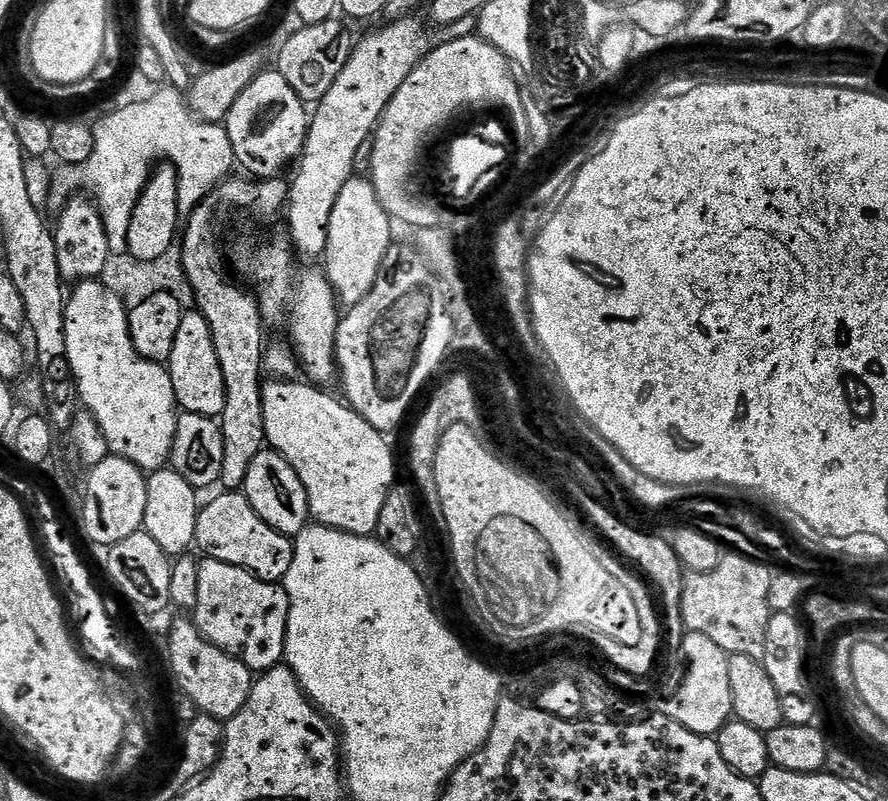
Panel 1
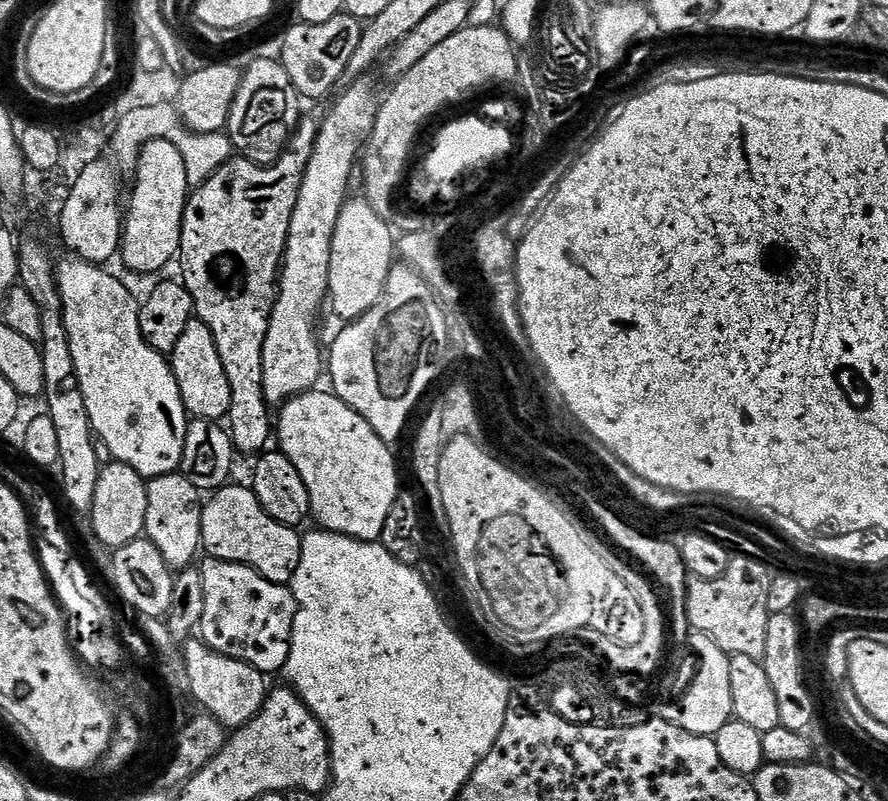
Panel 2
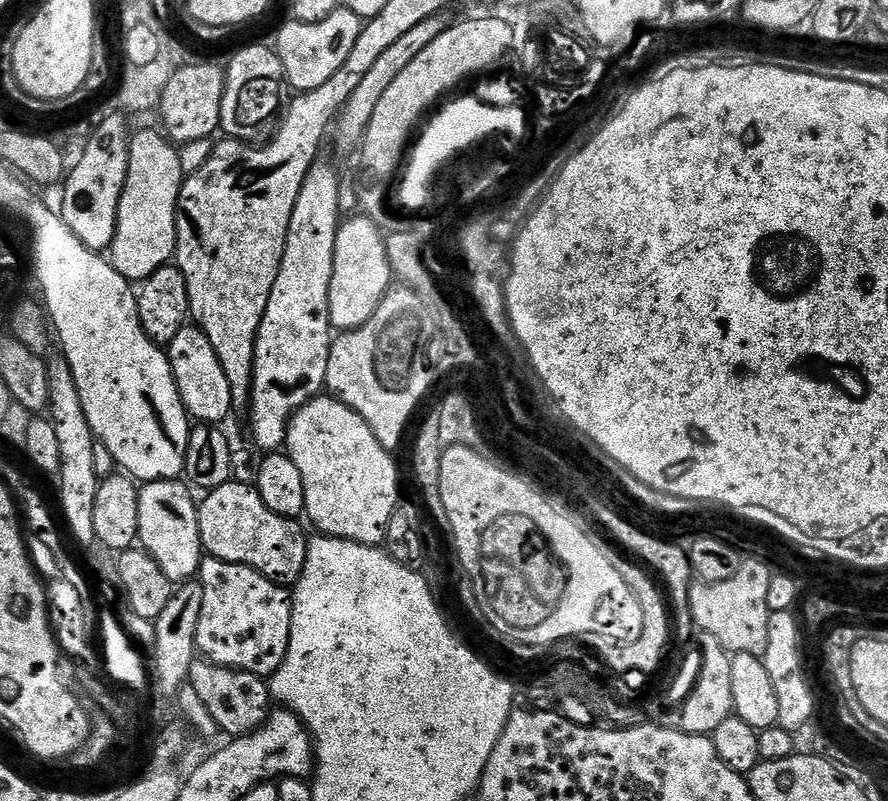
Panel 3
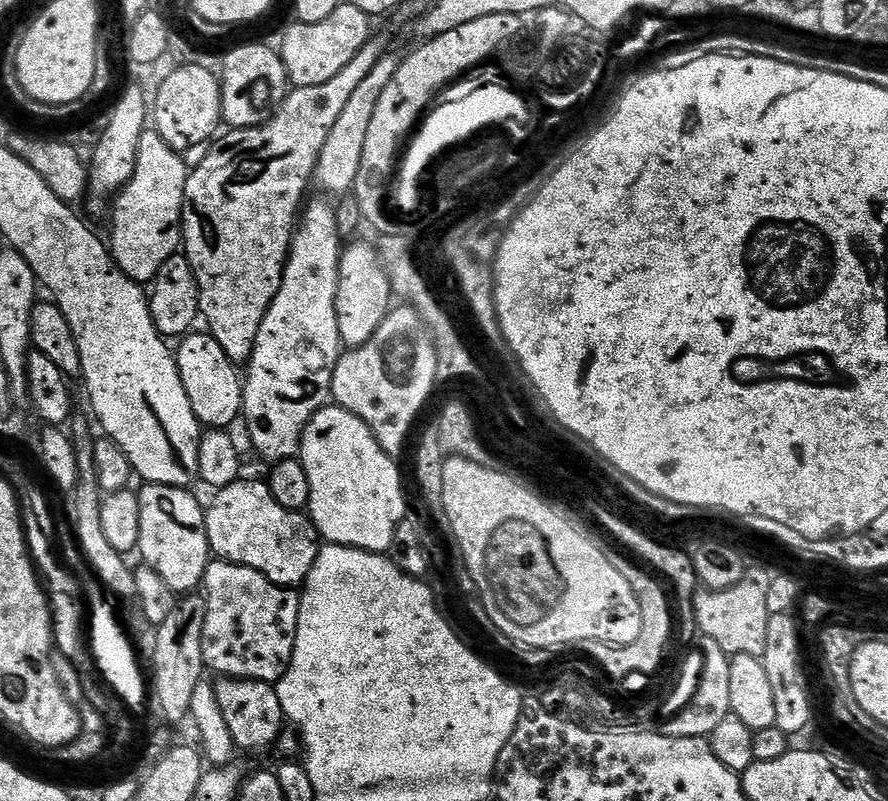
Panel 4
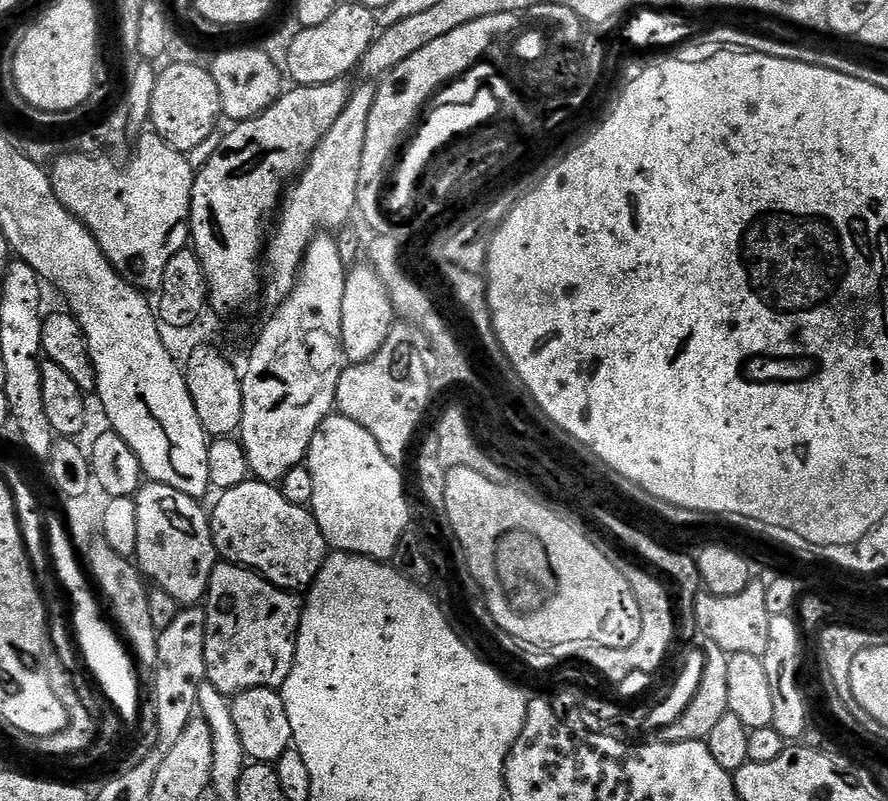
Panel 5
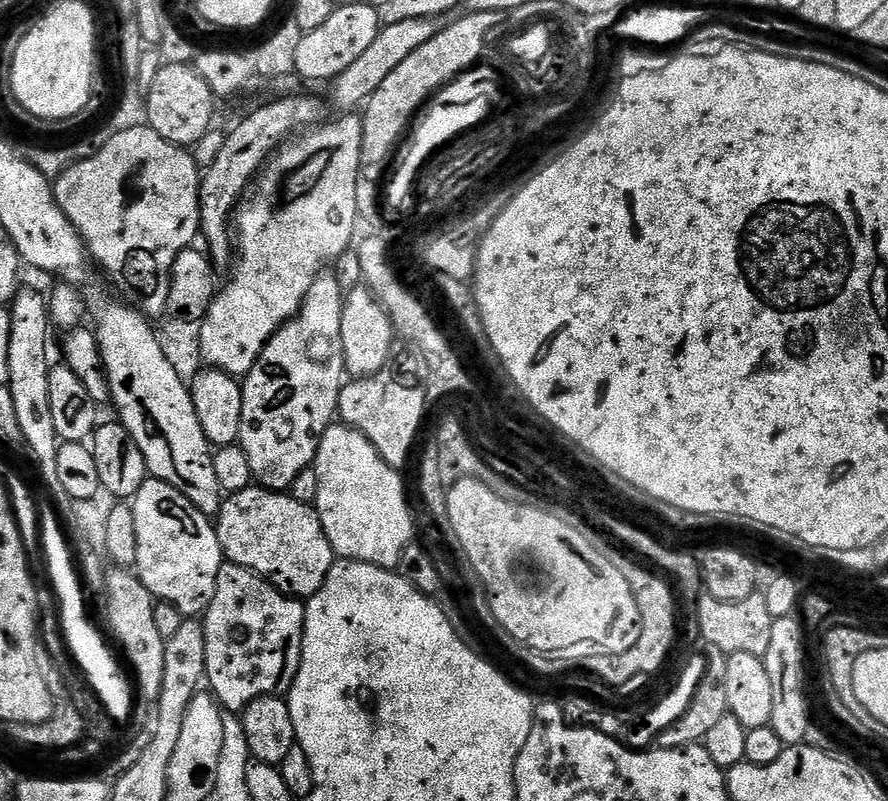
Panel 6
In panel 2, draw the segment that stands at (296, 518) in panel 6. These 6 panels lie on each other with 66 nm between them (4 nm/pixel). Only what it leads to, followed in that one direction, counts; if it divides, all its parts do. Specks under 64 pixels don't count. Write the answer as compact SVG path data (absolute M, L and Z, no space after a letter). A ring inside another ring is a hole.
M229 482L223 488L215 489L209 495L212 497L209 498L208 505L199 509L199 543L202 548L204 543L204 548L208 551L205 553L213 560L244 564L270 582L291 585L302 554L301 533L293 525L270 518L251 487L244 485L243 488L236 483Z

